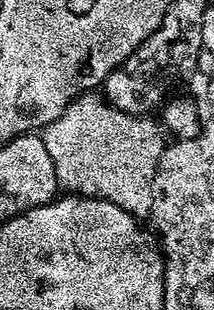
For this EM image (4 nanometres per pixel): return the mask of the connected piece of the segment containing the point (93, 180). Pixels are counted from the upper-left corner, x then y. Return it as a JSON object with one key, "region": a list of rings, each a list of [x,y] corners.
{"region":[[[97,95],[74,97],[63,115],[43,130],[58,186],[73,195],[101,197],[144,218],[153,206],[153,180],[167,144],[166,134],[152,116],[124,113],[93,96]]]}

